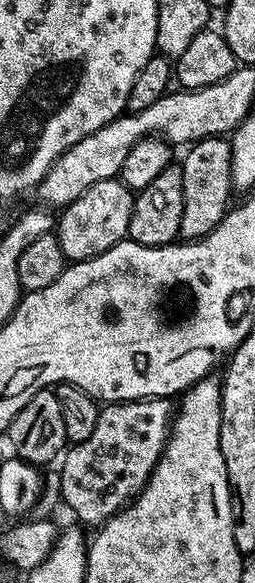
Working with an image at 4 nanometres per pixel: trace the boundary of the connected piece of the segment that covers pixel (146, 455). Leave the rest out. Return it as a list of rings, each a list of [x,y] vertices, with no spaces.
[[[169,397],[133,399],[129,403],[107,403],[101,407],[99,421],[95,421],[91,437],[87,437],[87,441],[72,444],[60,460],[61,499],[73,510],[73,515],[79,522],[86,523],[81,525],[93,527],[92,529],[100,528],[101,524],[136,499],[163,453],[174,414],[175,403]]]

